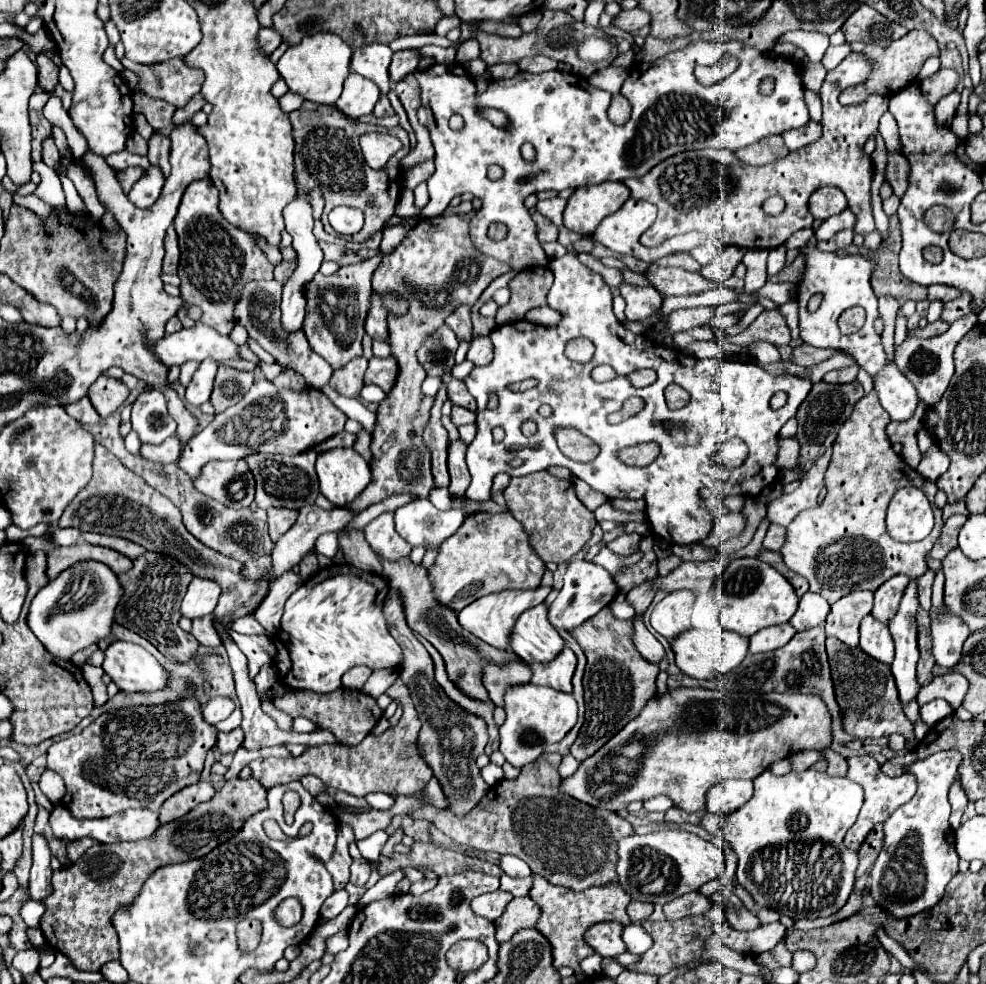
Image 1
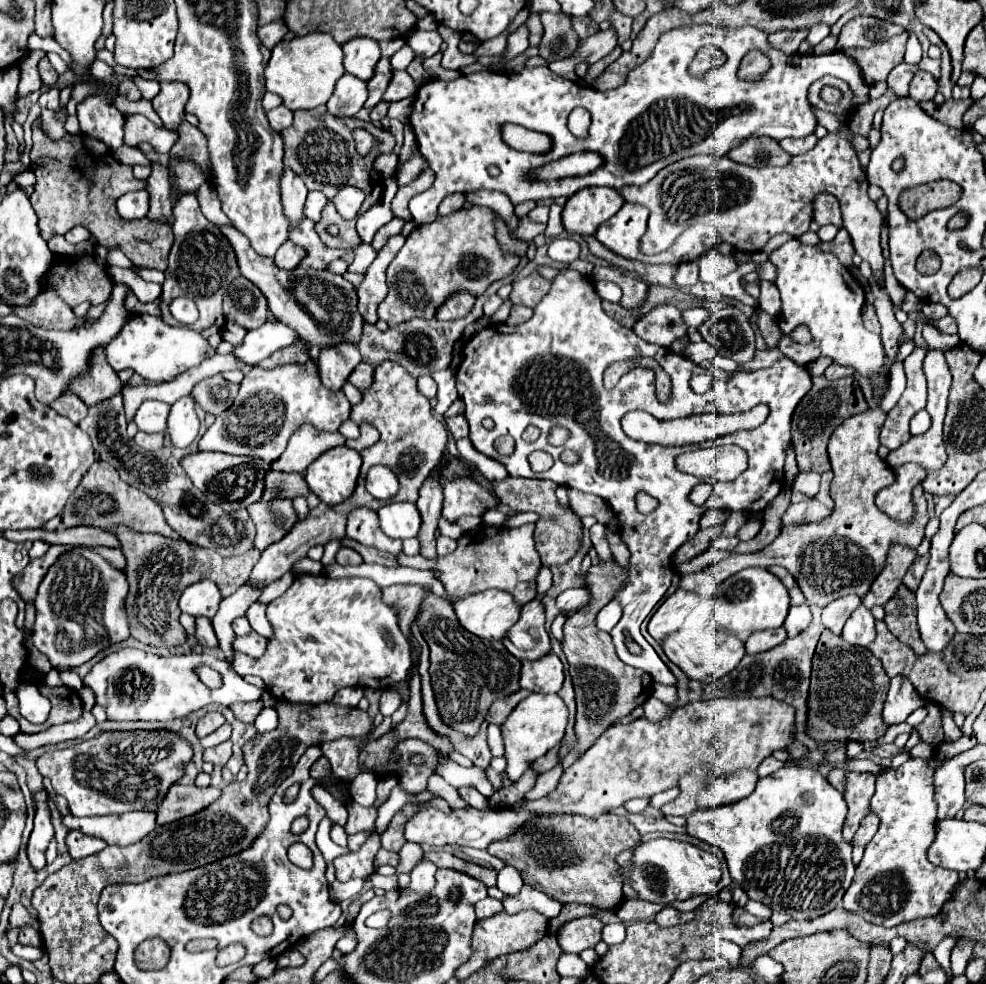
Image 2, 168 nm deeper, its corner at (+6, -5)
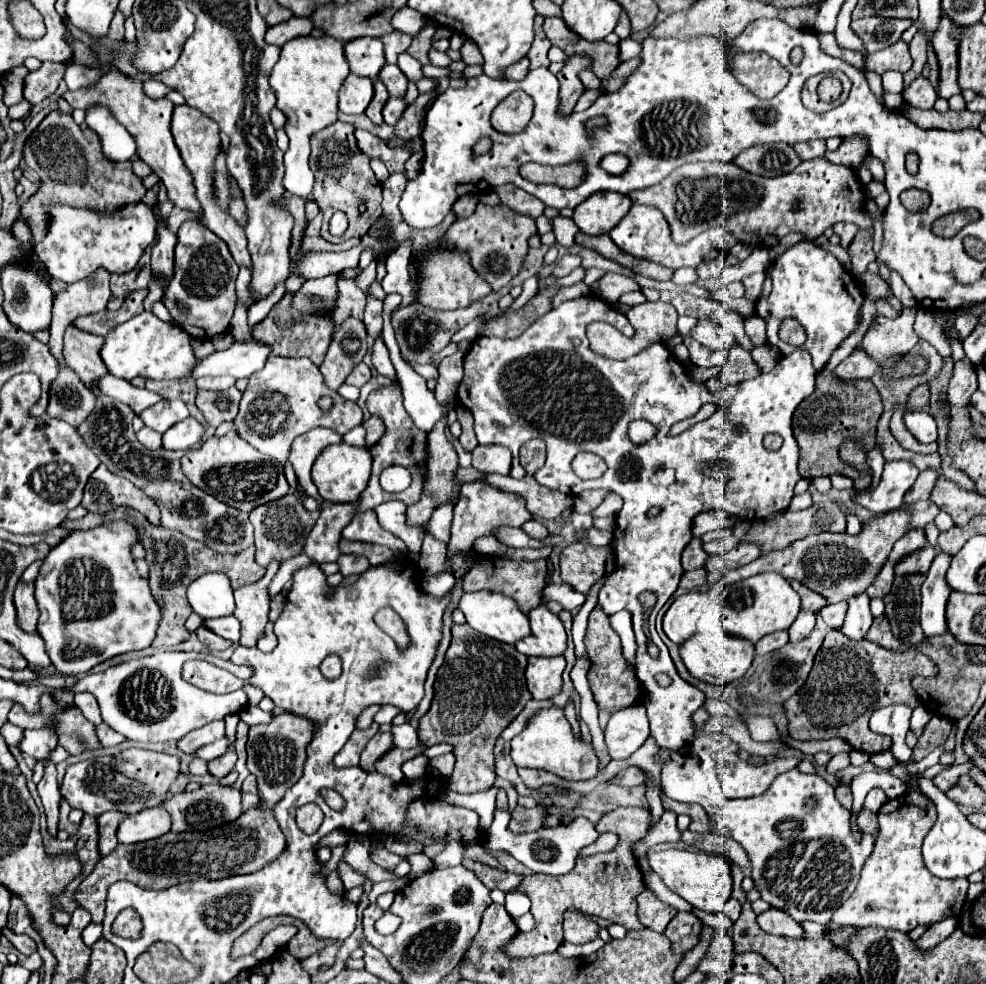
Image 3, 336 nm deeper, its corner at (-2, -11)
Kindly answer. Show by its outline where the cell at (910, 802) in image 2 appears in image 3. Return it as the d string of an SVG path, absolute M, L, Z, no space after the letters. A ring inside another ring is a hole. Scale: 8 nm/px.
M911 790L911 792L905 792L903 796L899 796L895 800L887 800L887 804L881 806L877 816L879 816L879 830L881 832L877 836L875 848L865 862L859 886L855 888L853 896L849 896L849 900L845 904L841 904L841 908L833 914L833 924L857 926L857 928L881 926L887 930L911 932L917 926L933 926L935 922L941 922L949 916L959 916L963 910L965 898L967 898L967 886L969 886L967 878L943 880L943 878L933 876L927 870L927 866L923 864L921 846L923 846L923 838L929 834L929 830L933 828L933 824L937 820L935 804L923 792Z

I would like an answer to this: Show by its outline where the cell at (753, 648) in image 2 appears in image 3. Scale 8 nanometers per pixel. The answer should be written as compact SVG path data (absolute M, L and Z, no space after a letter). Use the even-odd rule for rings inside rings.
M783 630L783 632L767 634L767 636L763 636L763 638L755 644L755 654L769 654L769 652L773 652L773 650L783 648L787 642L789 642L789 636L787 636L785 630Z

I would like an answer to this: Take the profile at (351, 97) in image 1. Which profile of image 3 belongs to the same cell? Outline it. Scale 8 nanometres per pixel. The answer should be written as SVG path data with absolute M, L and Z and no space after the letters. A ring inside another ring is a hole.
M349 74L339 92L339 110L343 114L363 114L373 100L373 80Z

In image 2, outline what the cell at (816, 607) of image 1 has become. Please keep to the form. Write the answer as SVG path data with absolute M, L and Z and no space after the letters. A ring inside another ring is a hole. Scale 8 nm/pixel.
M801 604L801 606L791 606L789 610L789 616L785 618L785 628L787 628L787 634L789 636L797 636L801 630L805 630L811 622L811 610L807 604Z

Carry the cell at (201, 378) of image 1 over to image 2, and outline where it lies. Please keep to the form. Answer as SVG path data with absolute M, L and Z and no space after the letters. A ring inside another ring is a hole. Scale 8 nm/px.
M191 396L177 400L167 416L167 434L179 448L187 448L199 432L199 418L195 414L195 402Z

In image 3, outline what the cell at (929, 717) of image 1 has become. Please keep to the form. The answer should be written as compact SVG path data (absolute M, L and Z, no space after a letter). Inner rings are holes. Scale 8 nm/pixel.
M919 704L919 706L913 710L913 716L911 716L911 730L913 730L913 732L917 732L917 730L925 728L925 726L927 726L927 722L931 720L931 716L933 716L933 714L931 714L931 712L927 712L923 704Z

